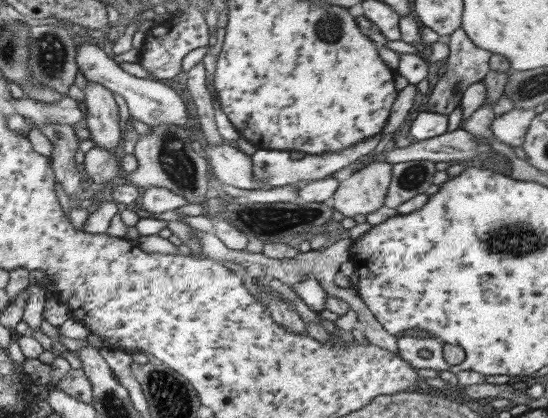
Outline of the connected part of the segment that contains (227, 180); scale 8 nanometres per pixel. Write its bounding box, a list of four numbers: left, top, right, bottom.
[203,142,269,190]

